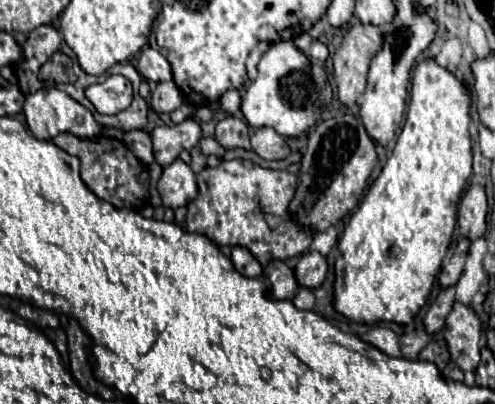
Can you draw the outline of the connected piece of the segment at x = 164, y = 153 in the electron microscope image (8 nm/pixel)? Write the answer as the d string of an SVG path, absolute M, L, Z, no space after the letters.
M192 117L172 127L166 127L166 125L156 127L152 131L154 157L162 167L168 167L174 159L178 159L182 149L190 151L192 147L196 147L200 137L202 137L202 129Z

